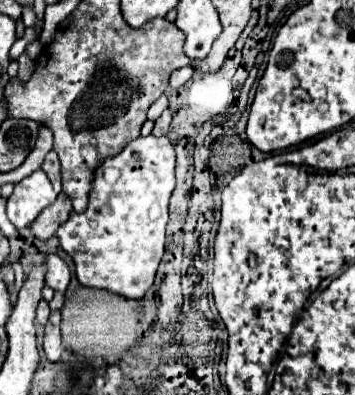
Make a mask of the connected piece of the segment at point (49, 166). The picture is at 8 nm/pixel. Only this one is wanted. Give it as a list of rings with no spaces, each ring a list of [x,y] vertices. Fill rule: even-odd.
[[[49,151],[47,157],[45,157],[45,161],[43,161],[43,165],[41,165],[41,169],[47,173],[47,177],[49,177],[53,189],[55,189],[57,193],[61,193],[61,171],[59,171],[59,167],[61,167],[61,165],[59,165],[57,153],[55,153],[55,151]]]

